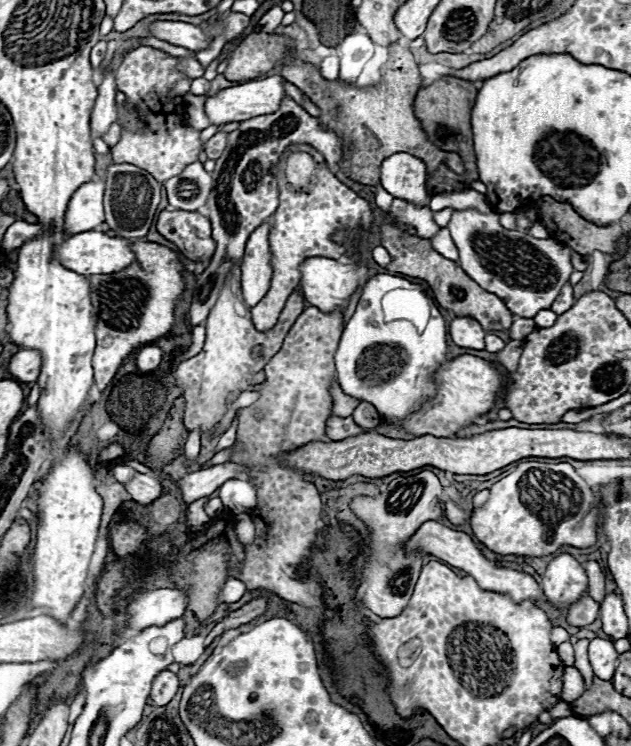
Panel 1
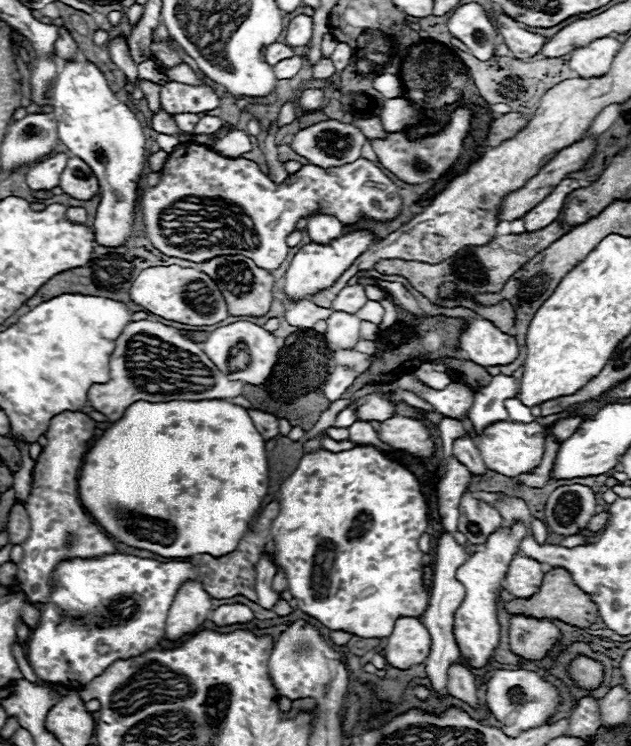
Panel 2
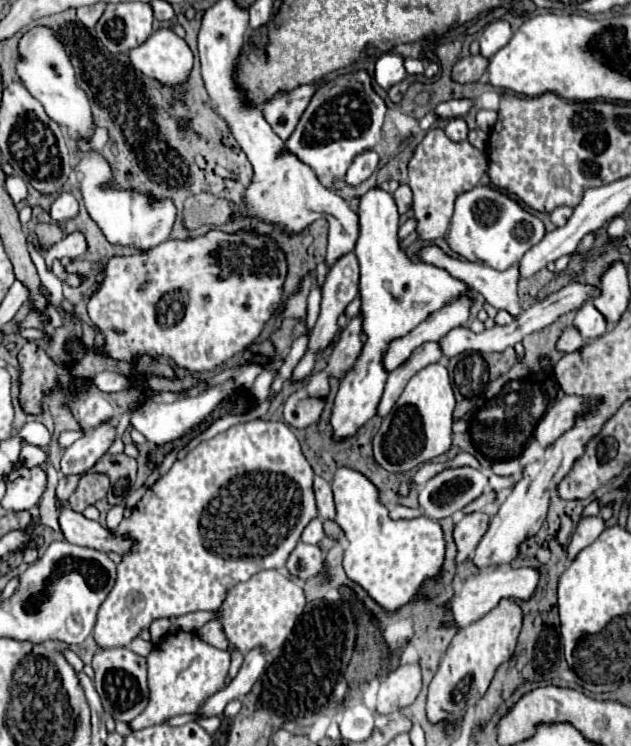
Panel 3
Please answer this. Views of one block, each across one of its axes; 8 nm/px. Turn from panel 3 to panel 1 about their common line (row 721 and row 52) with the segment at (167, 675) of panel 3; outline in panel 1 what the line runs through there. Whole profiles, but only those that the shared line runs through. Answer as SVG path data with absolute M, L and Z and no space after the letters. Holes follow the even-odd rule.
M136 48L116 70L116 86L126 94L126 108L138 116L138 130L122 130L118 144L110 148L110 156L116 164L132 164L150 172L158 182L172 176L180 176L184 168L198 160L204 150L200 130L188 126L182 96L170 96L170 90L180 80L192 80L184 72L176 70L180 58L170 56L158 48Z

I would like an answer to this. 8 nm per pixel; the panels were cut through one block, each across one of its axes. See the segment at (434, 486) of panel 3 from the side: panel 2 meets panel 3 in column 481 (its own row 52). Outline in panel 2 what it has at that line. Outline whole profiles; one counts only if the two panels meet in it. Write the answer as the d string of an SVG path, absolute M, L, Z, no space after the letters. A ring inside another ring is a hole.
M464 4L454 10L448 20L448 30L482 62L490 60L496 50L498 32L480 4Z

